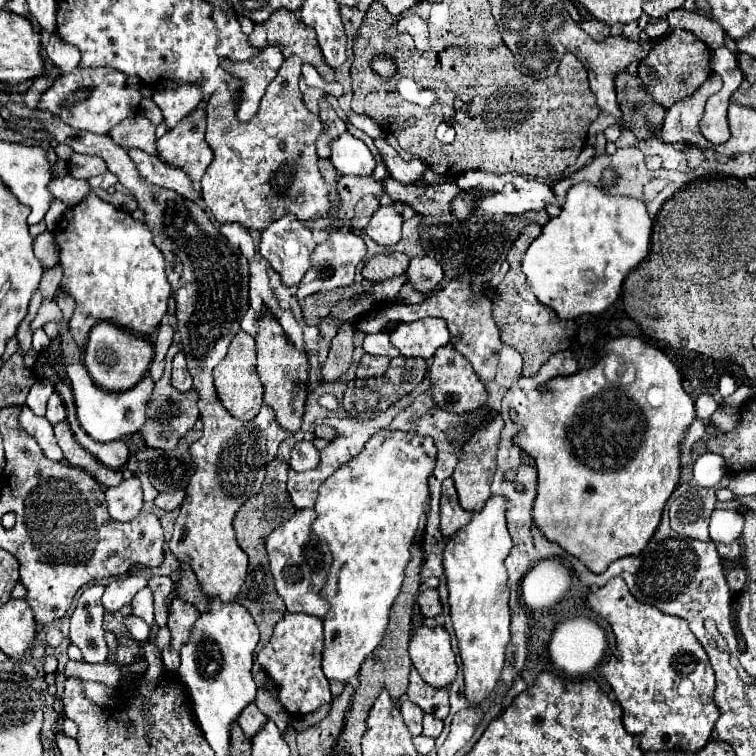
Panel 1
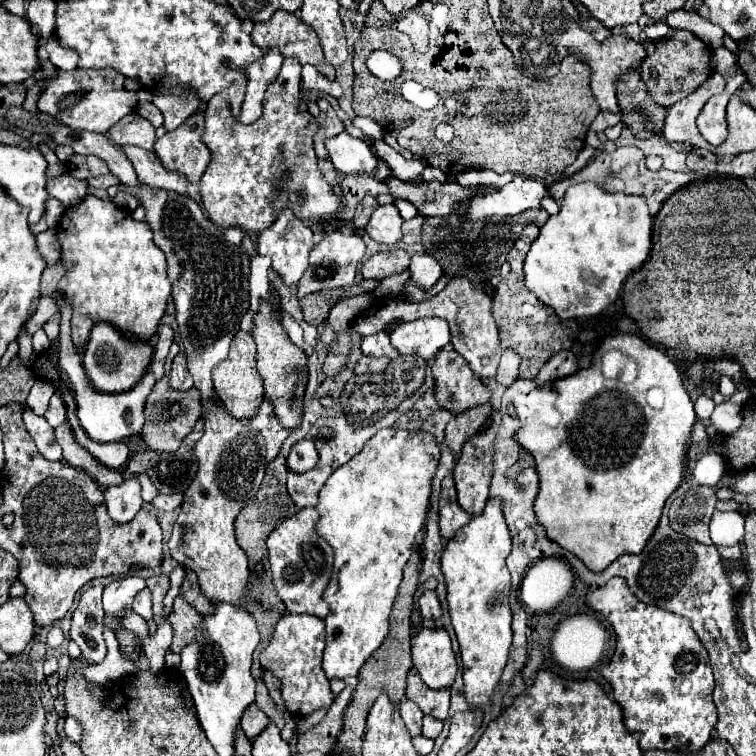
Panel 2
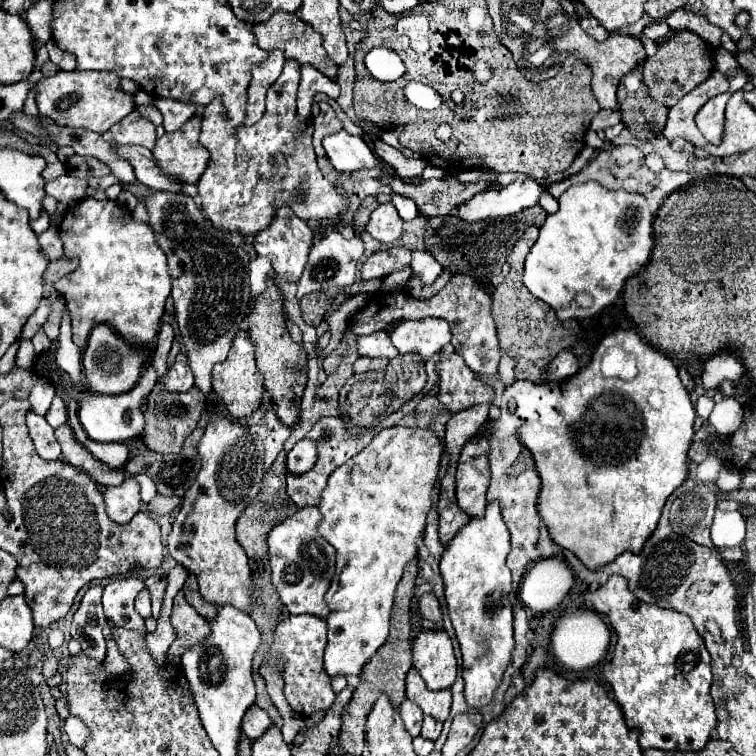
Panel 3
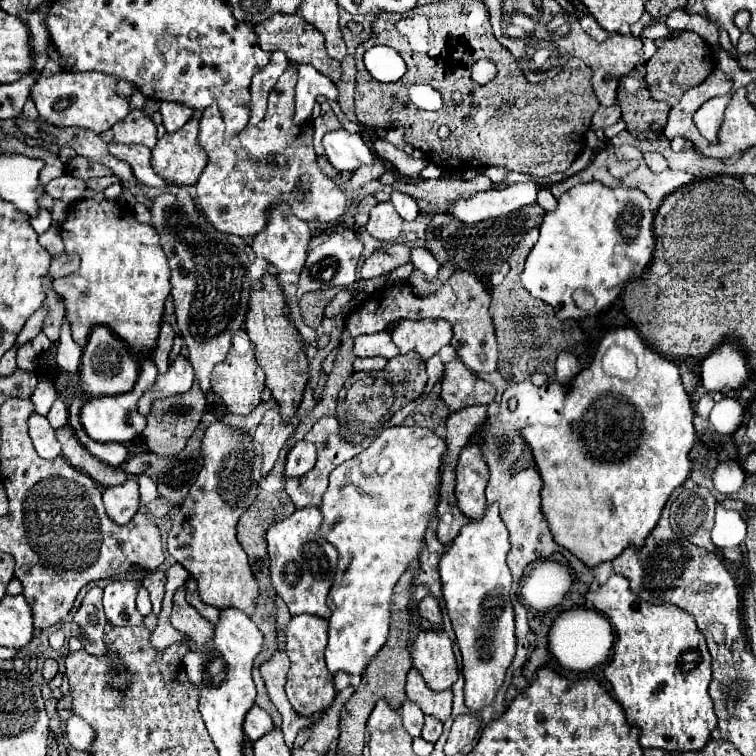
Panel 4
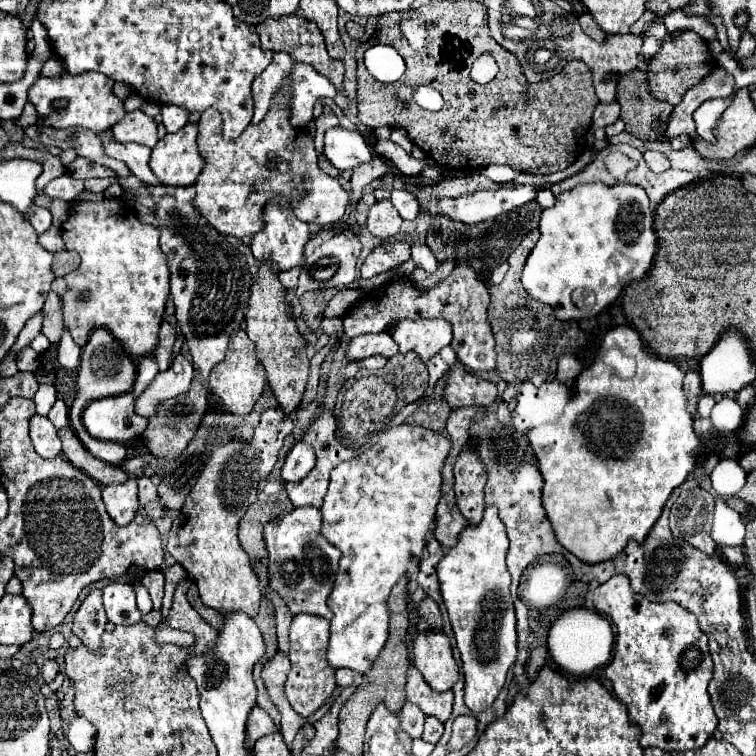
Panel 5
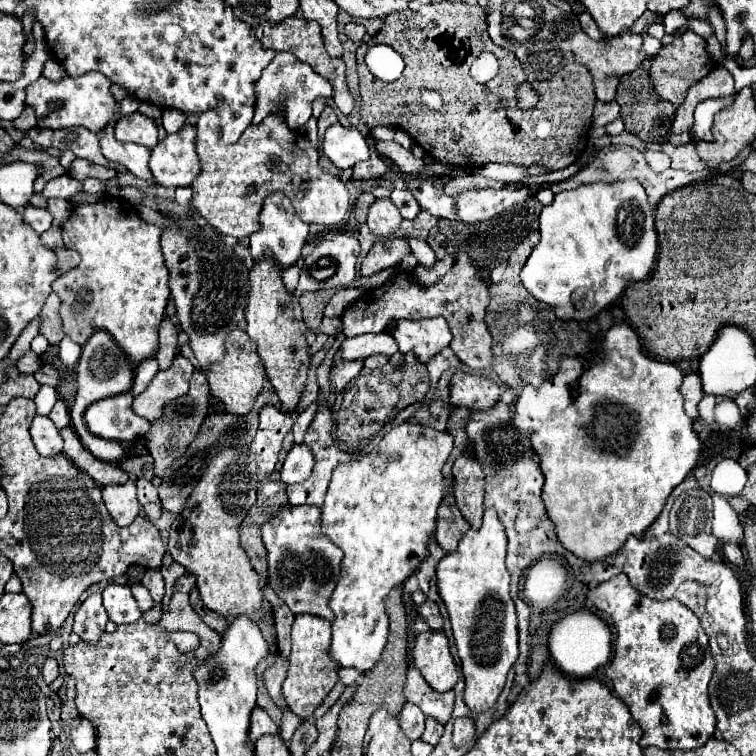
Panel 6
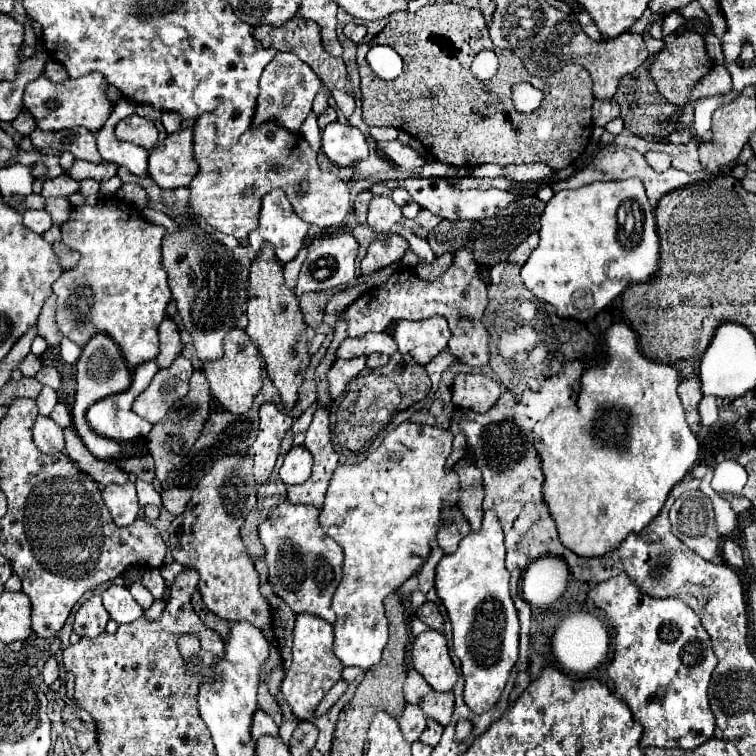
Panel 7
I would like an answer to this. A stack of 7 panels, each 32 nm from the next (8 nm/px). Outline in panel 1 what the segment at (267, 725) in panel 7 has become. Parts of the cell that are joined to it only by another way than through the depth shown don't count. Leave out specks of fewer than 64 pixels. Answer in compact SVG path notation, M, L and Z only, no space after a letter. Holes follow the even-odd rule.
M254 702L248 704L248 706L242 710L242 714L238 716L238 724L240 724L240 728L244 730L244 734L246 734L248 738L252 738L252 736L264 726L264 722L266 722L266 716L256 708Z

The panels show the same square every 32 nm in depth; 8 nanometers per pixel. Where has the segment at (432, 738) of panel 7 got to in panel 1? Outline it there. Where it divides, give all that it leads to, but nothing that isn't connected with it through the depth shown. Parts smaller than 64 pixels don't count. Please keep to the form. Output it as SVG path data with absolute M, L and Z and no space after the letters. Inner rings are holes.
M424 714L424 732L422 734L438 738L440 732L442 732L442 722L432 714Z

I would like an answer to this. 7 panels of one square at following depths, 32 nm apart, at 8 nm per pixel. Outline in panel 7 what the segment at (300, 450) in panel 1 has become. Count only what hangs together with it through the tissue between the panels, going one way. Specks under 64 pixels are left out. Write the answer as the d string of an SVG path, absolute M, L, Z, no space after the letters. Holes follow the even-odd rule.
M294 446L280 468L280 478L284 484L302 484L312 472L312 454L304 446Z

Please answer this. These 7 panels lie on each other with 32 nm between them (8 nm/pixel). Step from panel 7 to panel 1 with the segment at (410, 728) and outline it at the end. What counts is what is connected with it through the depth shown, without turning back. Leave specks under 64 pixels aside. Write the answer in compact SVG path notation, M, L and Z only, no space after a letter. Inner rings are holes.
M410 700L402 702L402 704L400 704L400 710L402 710L404 722L406 722L406 726L410 728L412 736L422 734L422 716L424 716L424 712L422 712L414 702L410 702Z

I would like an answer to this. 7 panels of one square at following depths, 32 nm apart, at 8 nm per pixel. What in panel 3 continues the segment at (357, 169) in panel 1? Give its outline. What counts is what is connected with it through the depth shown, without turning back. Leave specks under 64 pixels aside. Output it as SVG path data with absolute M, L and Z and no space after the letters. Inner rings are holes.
M346 130L326 136L322 144L326 148L328 160L338 172L358 172L378 164L378 158L368 148L368 144L358 136L350 136Z

